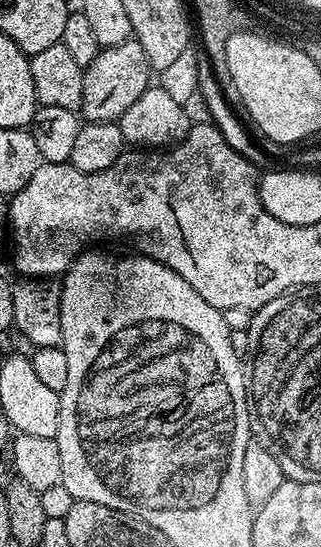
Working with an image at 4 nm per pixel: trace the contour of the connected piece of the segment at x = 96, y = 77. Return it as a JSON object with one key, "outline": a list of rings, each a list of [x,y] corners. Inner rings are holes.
{"outline":[[[131,38],[120,46],[101,49],[98,57],[82,73],[84,98],[81,115],[89,122],[117,122],[124,110],[128,110],[128,106],[132,106],[132,102],[136,102],[136,98],[140,98],[140,94],[151,87],[150,76],[152,77],[150,63],[137,40]]]}

